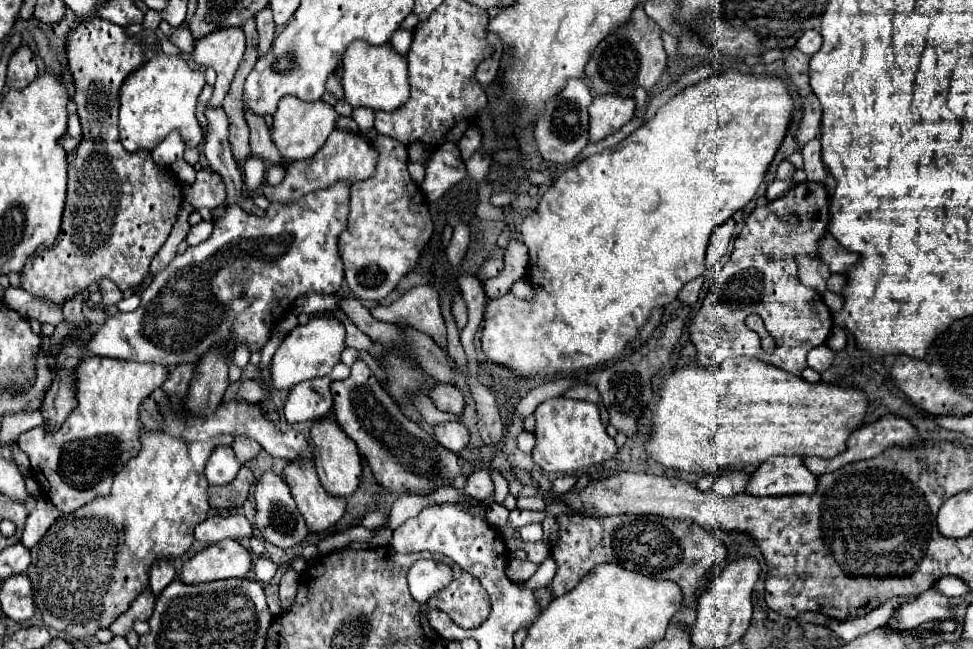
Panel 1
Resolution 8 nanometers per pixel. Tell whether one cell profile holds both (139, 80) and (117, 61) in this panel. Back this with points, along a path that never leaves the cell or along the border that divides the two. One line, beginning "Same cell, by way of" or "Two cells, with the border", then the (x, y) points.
Two cells, with the border (148, 57), (146, 62), (139, 66), (137, 70), (133, 70), (133, 73), (127, 76), (127, 79), (121, 84), (118, 113), (118, 127), (120, 131)

